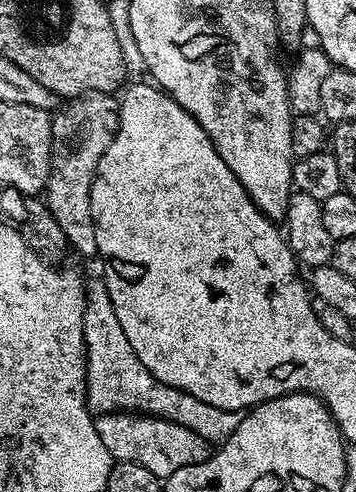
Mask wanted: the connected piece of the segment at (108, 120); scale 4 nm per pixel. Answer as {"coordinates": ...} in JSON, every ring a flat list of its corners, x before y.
{"coordinates":[[84,94,70,99,51,120,51,171,47,177,45,201,53,220,57,220,61,228,66,245,72,246,77,253,84,254,87,258,94,259,99,252,91,211,91,185,97,164,101,164,101,156,105,156,105,148,109,148,119,130,119,104,120,99,115,94]]}

